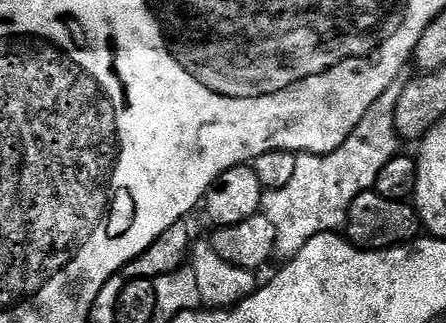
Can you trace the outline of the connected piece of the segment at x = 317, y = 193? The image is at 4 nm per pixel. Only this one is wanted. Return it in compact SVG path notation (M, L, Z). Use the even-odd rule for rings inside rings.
M408 65L400 69L400 73L380 93L380 97L364 113L360 125L336 149L327 155L298 155L296 161L296 173L292 181L284 185L279 191L266 191L262 196L261 214L276 225L276 249L275 256L282 261L289 261L312 241L312 237L337 232L345 228L348 209L352 201L365 191L373 191L376 185L376 177L380 177L380 169L392 161L400 153L400 136L396 129L396 105L404 93L404 89L410 84L416 74L415 68Z

